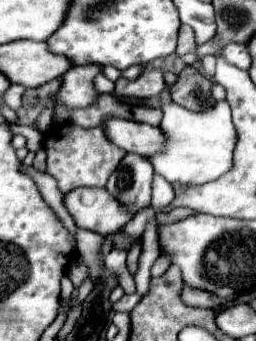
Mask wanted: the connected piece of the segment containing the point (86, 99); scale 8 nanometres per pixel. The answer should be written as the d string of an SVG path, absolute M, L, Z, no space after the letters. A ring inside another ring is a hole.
M82 64L82 66L70 68L70 72L62 76L60 90L52 98L46 98L42 102L42 108L52 110L52 116L54 116L54 110L58 104L62 104L68 110L86 108L94 104L94 100L98 98L98 92L94 88L94 78L100 72L102 72L102 64Z

